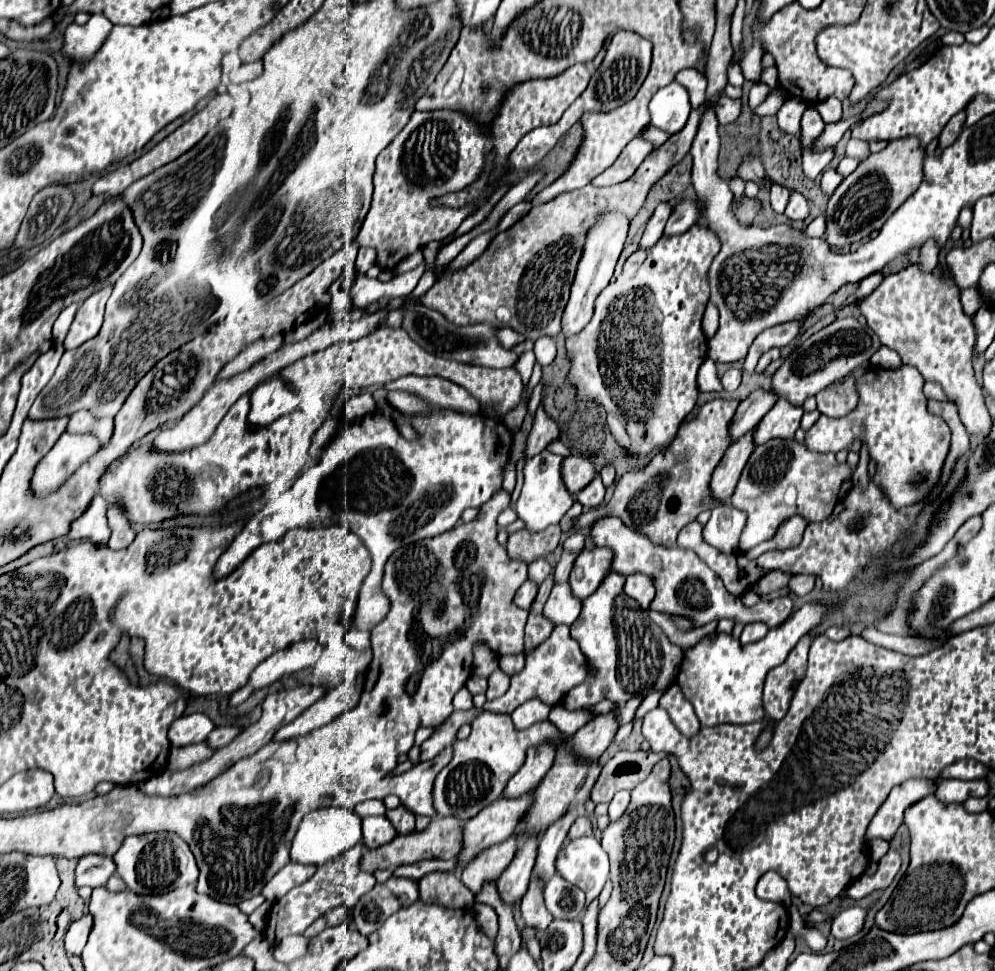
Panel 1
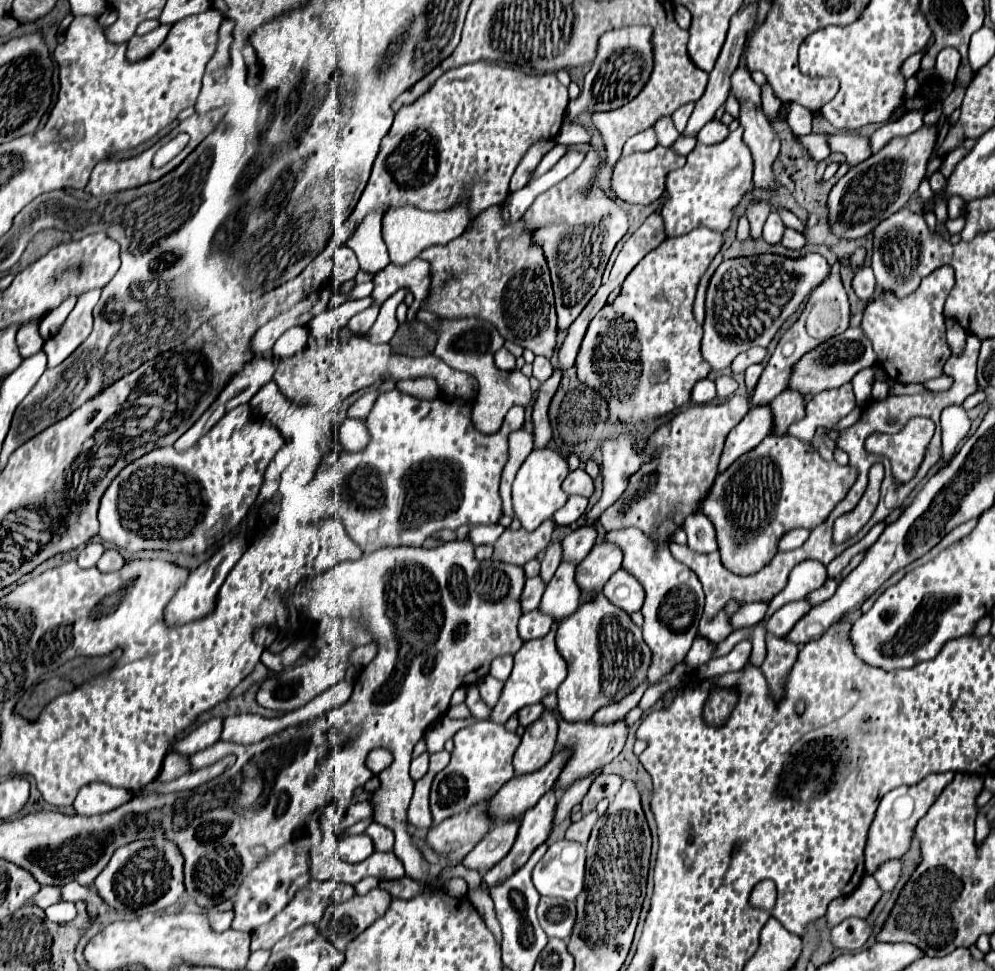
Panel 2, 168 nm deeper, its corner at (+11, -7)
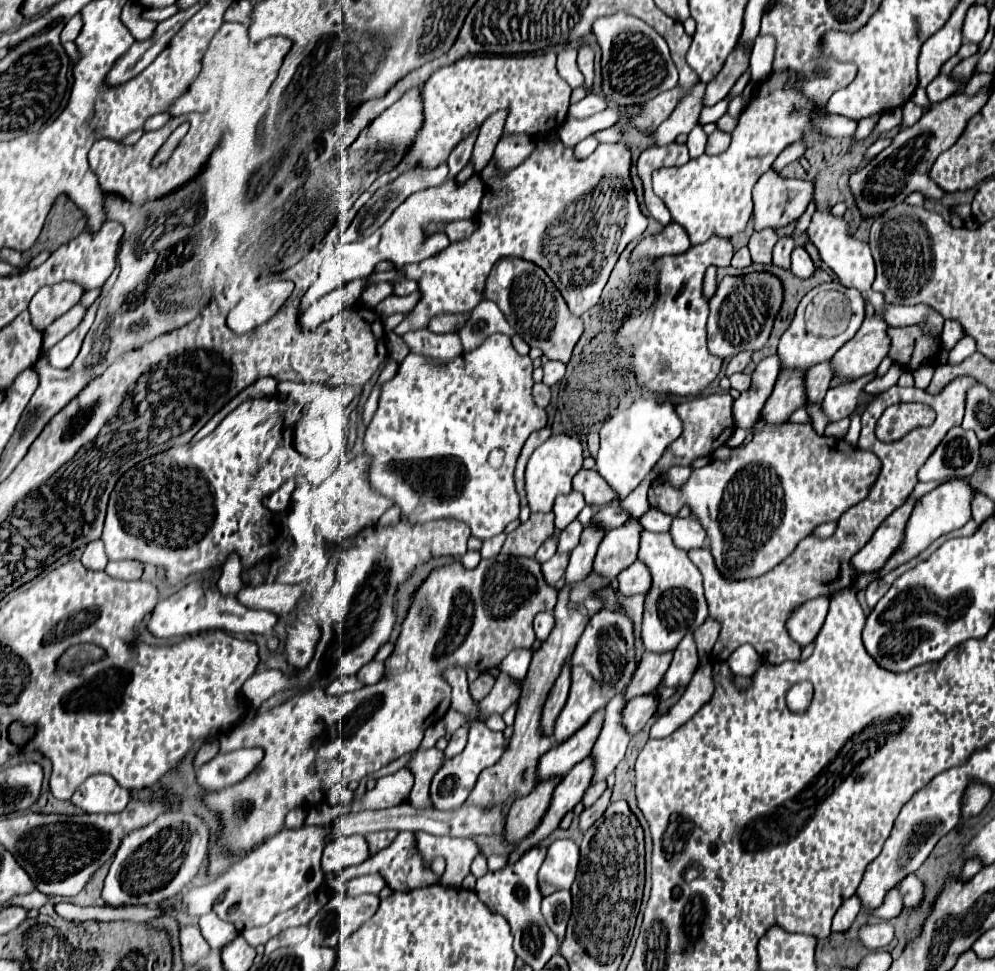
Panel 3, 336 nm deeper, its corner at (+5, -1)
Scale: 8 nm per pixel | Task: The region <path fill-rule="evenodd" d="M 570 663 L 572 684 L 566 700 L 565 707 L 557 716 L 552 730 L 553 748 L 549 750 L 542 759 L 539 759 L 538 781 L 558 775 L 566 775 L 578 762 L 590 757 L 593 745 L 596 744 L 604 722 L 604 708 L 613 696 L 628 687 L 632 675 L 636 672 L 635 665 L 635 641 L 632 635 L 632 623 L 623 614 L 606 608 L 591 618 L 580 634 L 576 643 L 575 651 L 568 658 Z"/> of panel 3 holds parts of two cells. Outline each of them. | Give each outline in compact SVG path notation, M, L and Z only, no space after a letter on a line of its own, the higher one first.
M603 607L596 612L584 632L580 634L568 663L571 668L572 684L565 707L557 716L552 730L554 745L562 745L562 742L582 729L595 712L604 709L613 696L628 687L632 675L636 672L635 641L631 621L623 614Z
M604 709L595 712L582 729L577 730L562 745L553 745L539 759L538 781L558 775L566 775L578 762L590 757L604 722Z

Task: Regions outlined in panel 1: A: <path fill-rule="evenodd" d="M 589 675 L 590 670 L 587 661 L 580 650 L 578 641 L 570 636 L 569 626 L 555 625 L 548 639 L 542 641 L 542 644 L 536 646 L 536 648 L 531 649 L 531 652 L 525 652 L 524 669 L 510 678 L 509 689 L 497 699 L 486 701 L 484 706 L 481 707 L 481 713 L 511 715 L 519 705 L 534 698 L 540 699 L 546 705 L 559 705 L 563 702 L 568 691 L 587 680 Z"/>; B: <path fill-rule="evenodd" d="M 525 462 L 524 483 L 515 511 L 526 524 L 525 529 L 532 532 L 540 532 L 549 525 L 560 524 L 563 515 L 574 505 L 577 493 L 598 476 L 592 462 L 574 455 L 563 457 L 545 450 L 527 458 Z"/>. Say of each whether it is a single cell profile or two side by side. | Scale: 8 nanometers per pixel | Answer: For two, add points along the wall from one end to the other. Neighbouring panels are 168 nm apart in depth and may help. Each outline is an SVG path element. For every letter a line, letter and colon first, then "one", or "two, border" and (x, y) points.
A: one
B: two, border (565, 457), (561, 464), (561, 479), (565, 488), (574, 496)

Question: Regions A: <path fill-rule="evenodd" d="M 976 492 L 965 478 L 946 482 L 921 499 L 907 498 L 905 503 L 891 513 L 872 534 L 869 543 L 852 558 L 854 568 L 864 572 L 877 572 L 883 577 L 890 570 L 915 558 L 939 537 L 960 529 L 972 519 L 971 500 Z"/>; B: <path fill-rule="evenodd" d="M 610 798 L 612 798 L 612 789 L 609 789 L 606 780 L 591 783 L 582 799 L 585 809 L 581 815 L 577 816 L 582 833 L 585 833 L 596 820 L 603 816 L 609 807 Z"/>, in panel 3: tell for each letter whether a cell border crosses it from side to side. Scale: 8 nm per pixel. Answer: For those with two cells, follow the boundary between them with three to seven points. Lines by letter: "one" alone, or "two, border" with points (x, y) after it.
A: two, border (918, 500), (906, 523), (902, 542), (884, 566), (877, 572)
B: two, border (608, 787), (595, 801), (585, 808)

